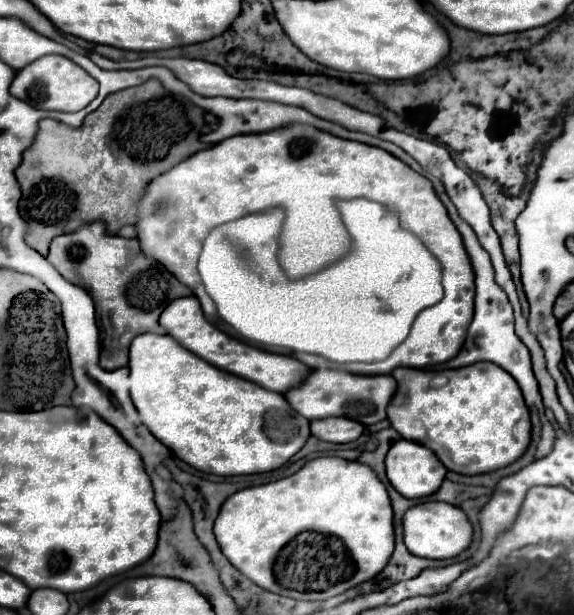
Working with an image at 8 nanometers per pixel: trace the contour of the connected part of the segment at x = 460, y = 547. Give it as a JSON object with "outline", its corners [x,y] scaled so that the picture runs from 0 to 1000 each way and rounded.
{"outline":[[[779,816],[723,820],[720,826],[713,826],[706,833],[702,862],[706,862],[709,894],[716,901],[726,901],[733,907],[751,907],[751,911],[796,907],[824,881],[824,855],[821,855],[814,836],[800,823],[789,823]]]}

